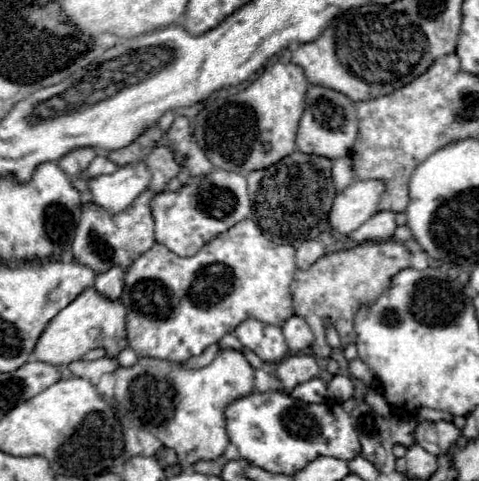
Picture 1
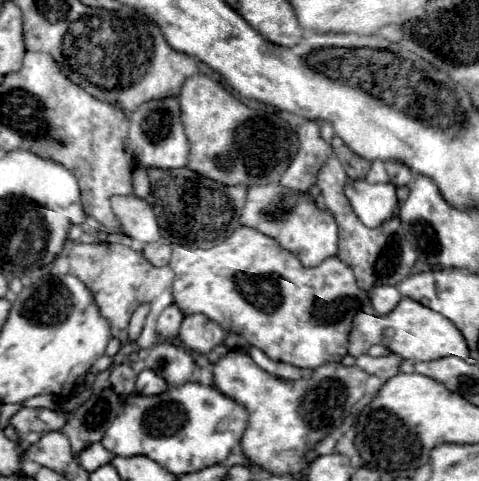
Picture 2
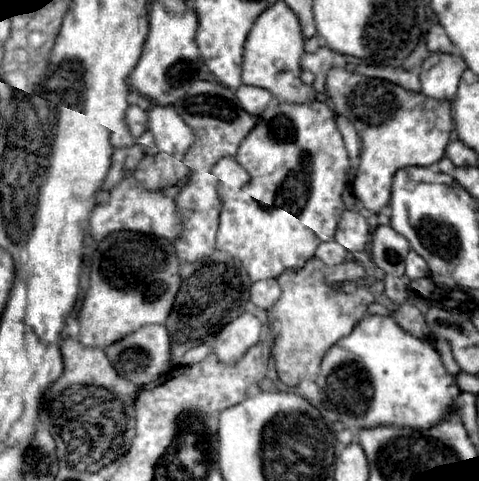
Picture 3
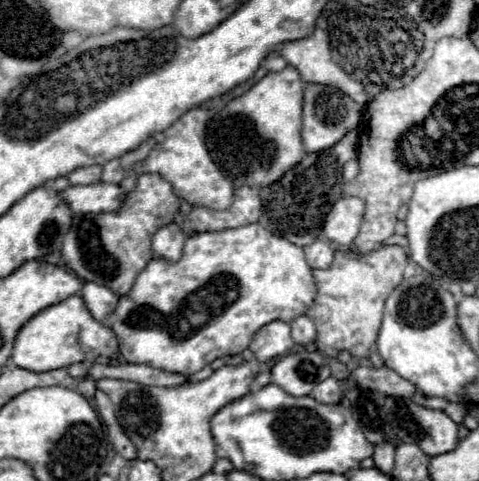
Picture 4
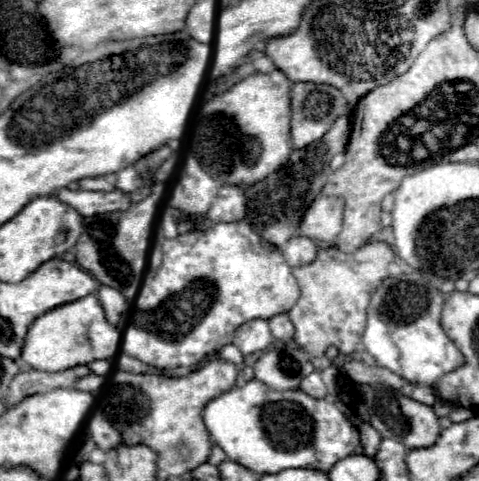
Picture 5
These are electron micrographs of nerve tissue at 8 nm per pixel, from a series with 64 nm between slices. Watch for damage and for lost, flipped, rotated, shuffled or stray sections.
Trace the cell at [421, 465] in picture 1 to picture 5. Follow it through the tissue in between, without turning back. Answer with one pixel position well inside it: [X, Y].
[391, 458]

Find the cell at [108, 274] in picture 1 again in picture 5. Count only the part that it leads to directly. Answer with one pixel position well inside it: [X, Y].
[114, 303]

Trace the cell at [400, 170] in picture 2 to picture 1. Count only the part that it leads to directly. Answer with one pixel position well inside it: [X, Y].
[75, 163]

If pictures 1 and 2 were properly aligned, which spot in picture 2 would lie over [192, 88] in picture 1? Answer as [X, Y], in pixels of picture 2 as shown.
[297, 98]

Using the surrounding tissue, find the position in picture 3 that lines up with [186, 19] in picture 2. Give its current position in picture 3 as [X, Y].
[32, 369]

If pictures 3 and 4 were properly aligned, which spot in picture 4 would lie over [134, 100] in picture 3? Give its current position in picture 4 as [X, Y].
[65, 176]

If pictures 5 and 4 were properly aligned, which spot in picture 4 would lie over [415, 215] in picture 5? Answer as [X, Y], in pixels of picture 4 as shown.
[428, 223]

